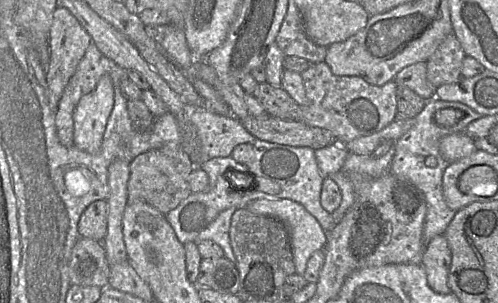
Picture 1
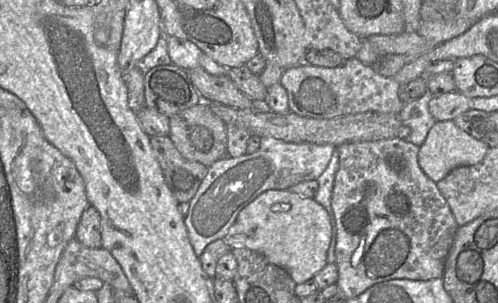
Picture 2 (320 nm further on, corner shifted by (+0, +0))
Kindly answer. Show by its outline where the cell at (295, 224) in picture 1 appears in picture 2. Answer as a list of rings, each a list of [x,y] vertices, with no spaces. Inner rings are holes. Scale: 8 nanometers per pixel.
[[[268,190],[260,194],[238,214],[223,240],[231,249],[248,248],[265,256],[271,263],[289,273],[296,284],[313,279],[327,264],[327,252],[332,237],[330,217],[314,198],[302,197],[290,190]]]

